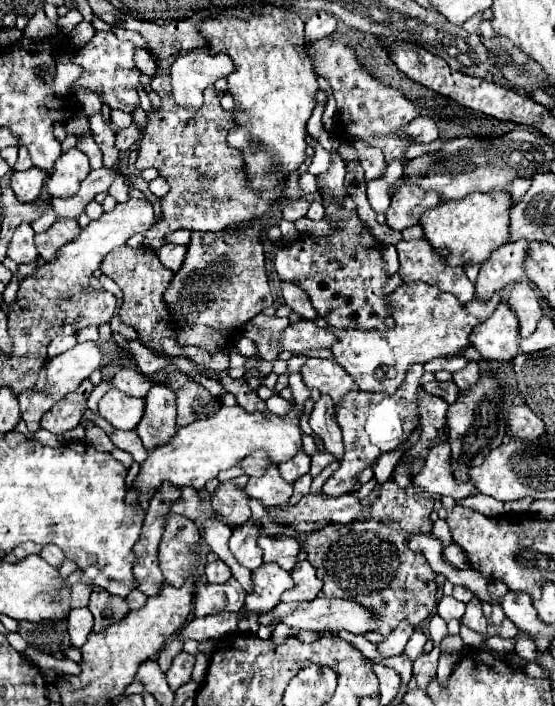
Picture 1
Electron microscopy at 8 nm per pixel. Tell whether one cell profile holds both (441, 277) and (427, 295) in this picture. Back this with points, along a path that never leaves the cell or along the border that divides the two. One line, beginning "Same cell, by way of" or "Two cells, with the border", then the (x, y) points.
Two cells, with the border (404, 283), (426, 282), (431, 284), (431, 286), (436, 286), (441, 292), (452, 294), (462, 303), (475, 299)

